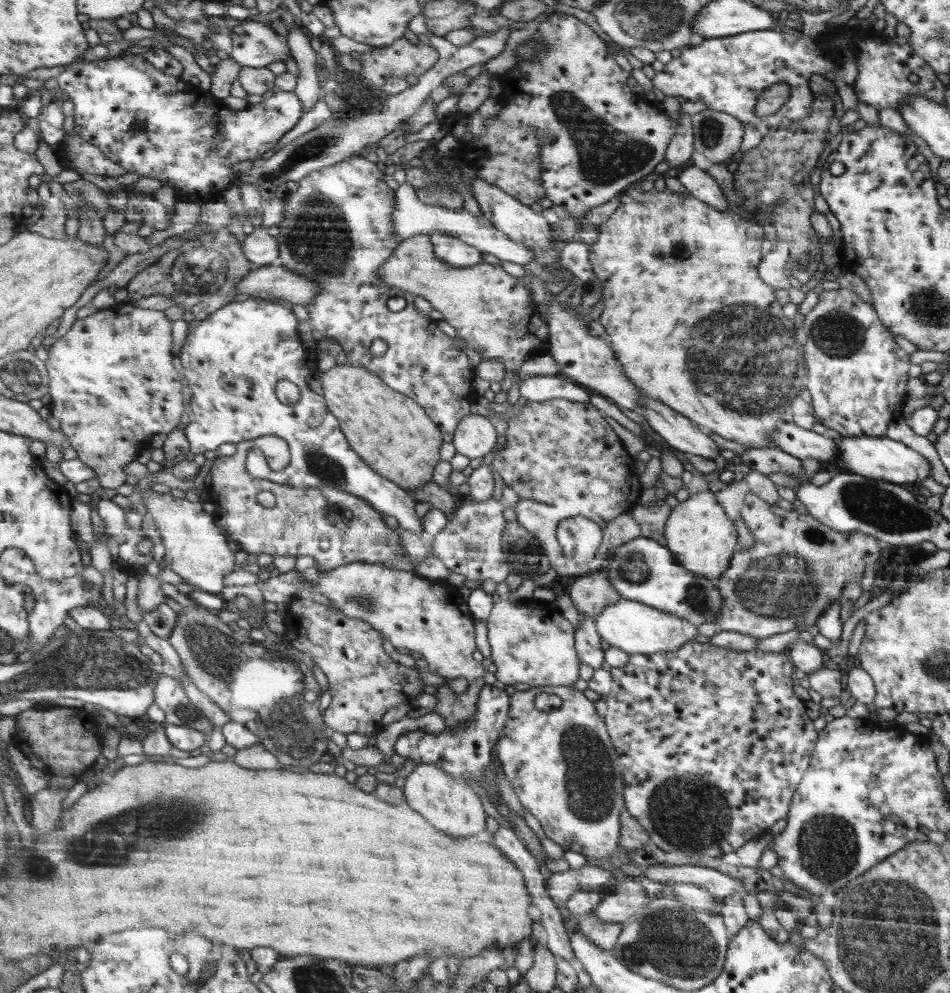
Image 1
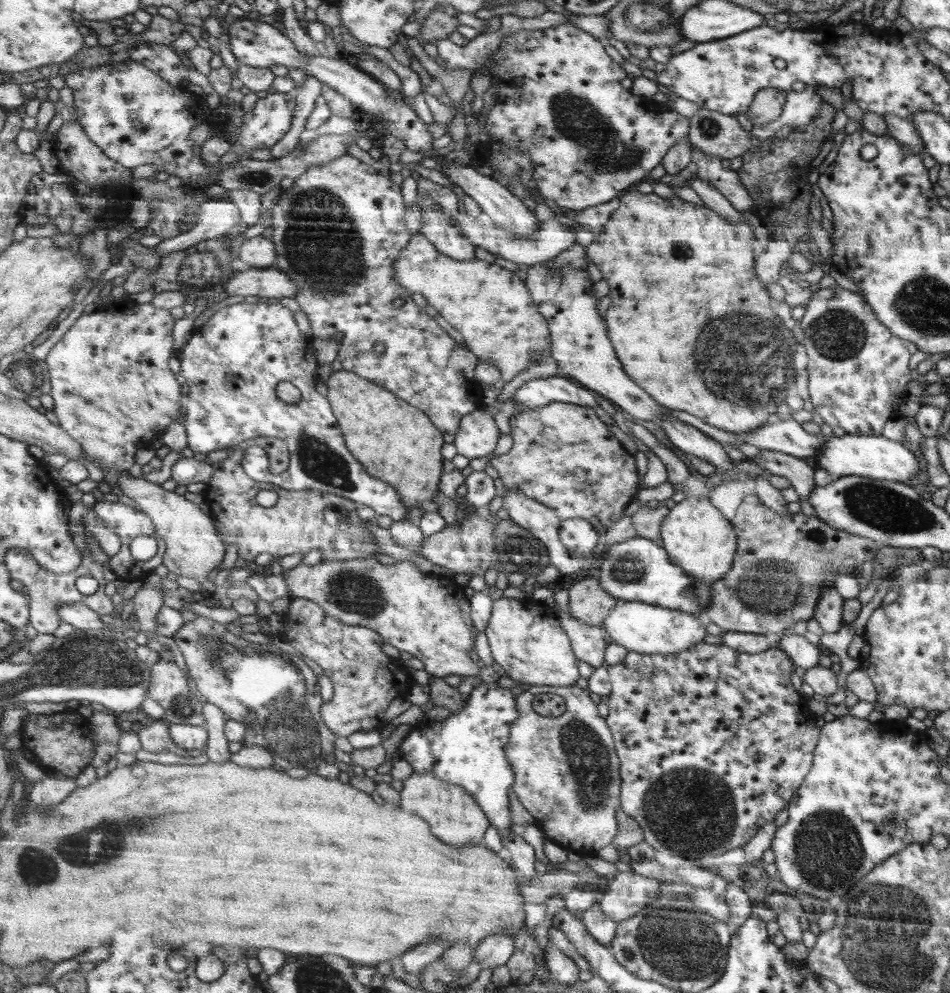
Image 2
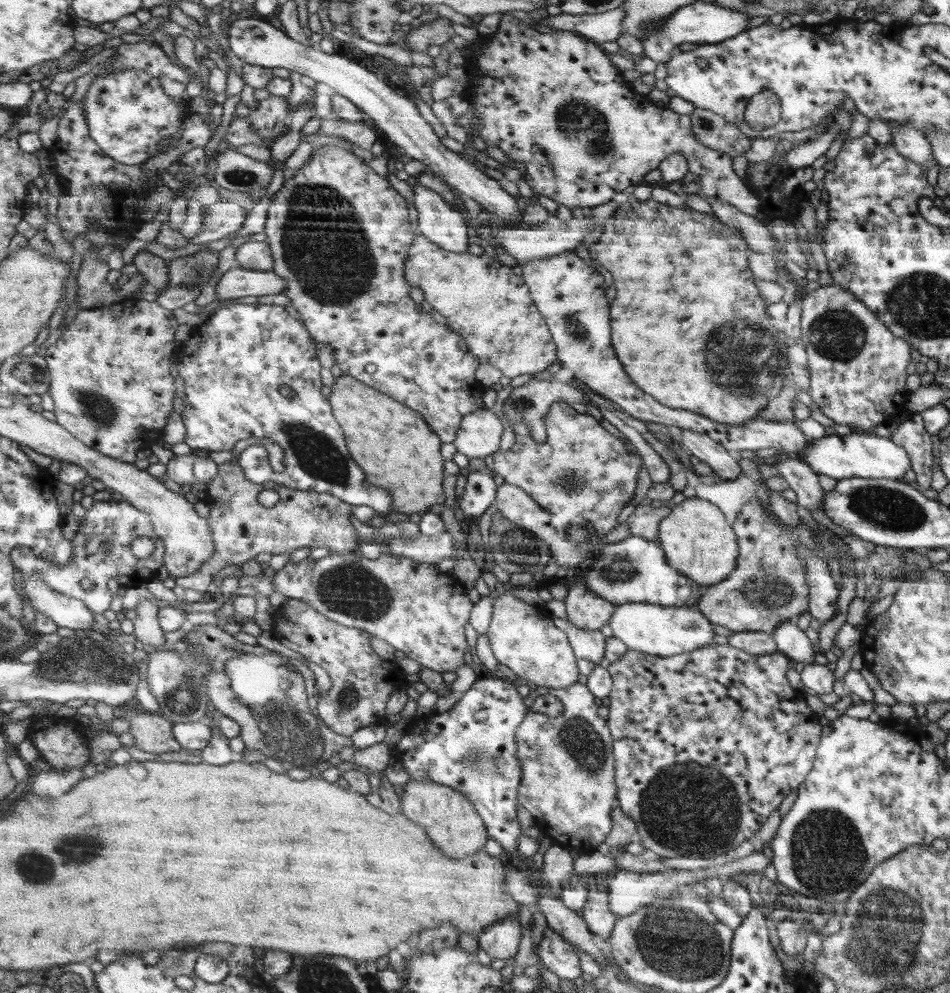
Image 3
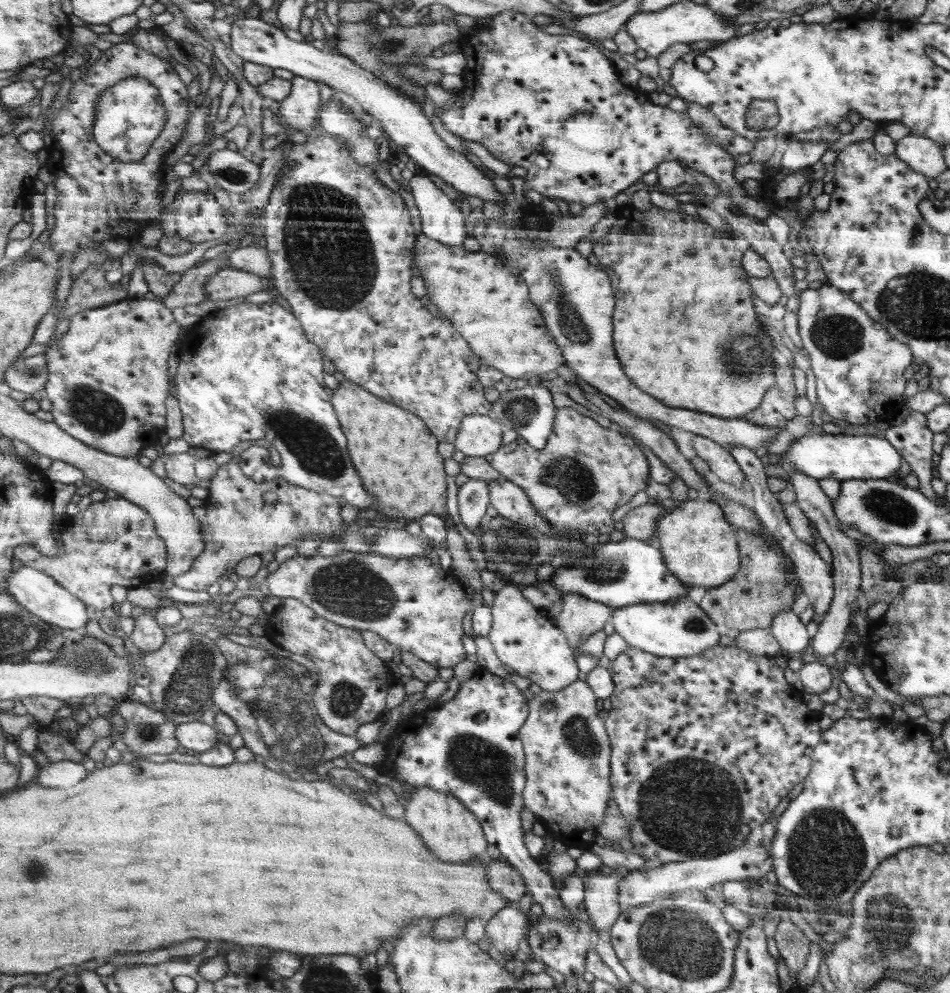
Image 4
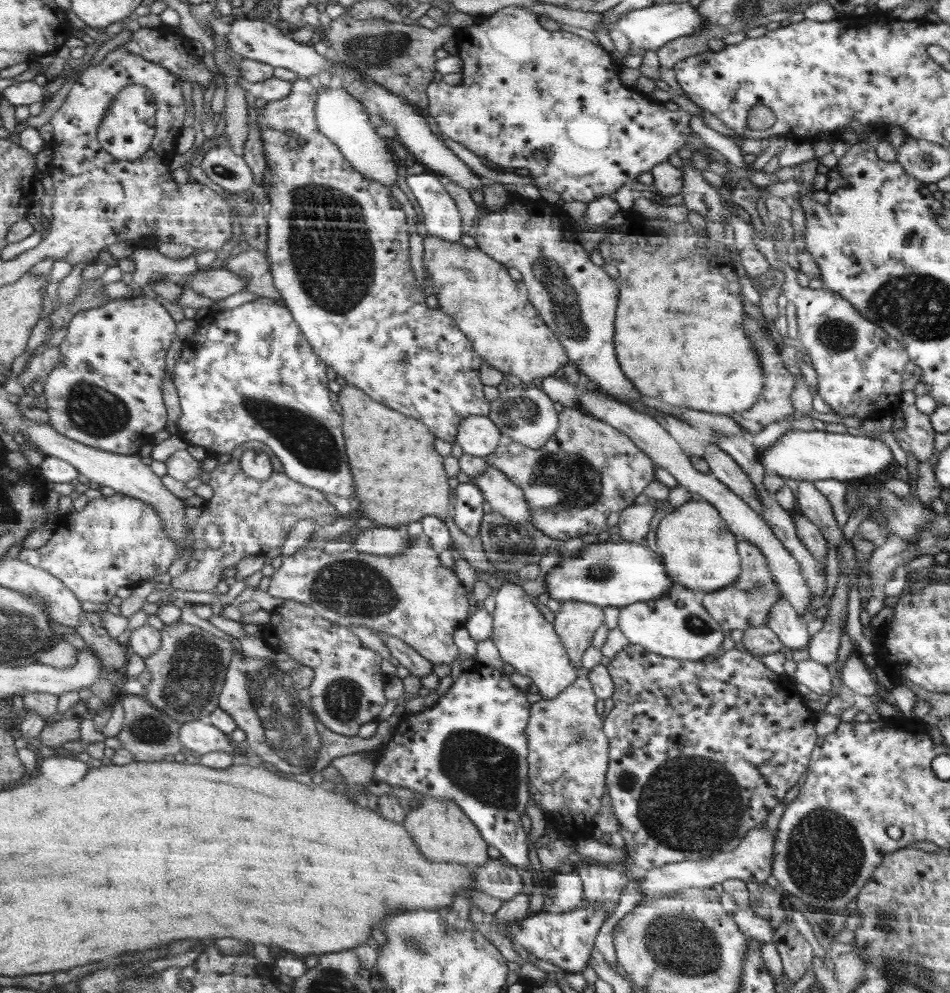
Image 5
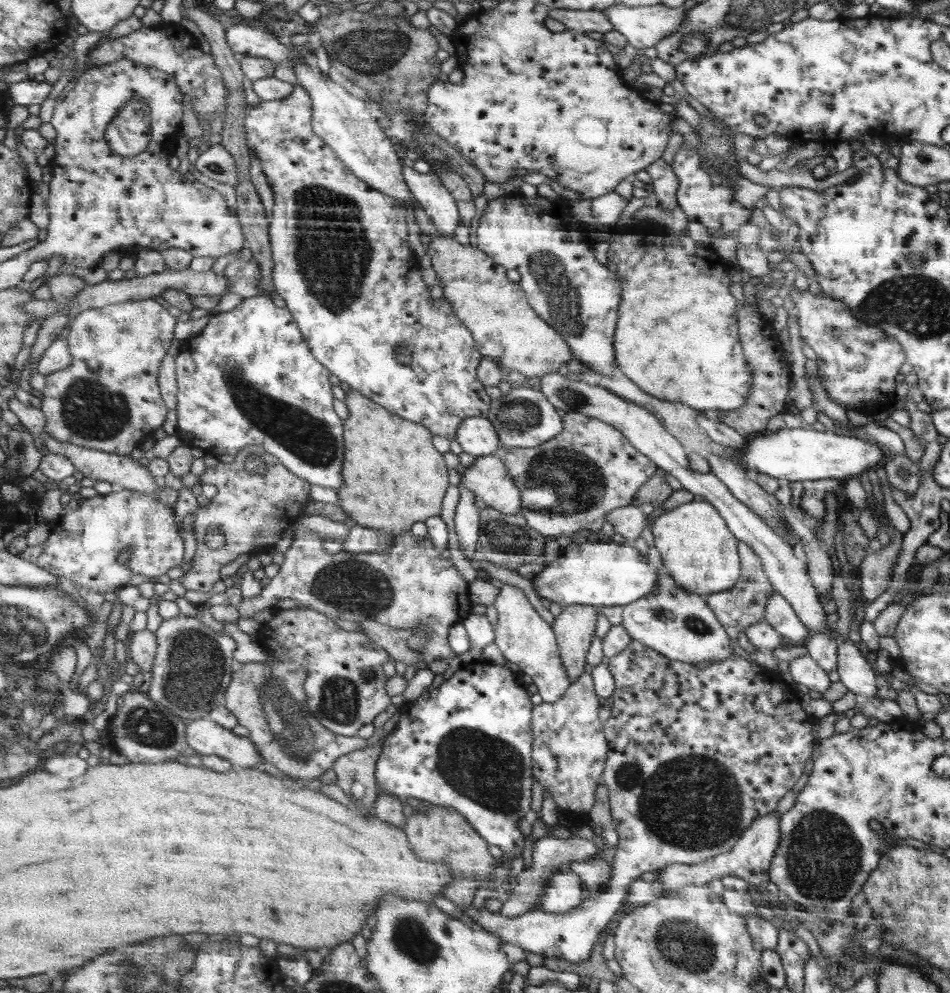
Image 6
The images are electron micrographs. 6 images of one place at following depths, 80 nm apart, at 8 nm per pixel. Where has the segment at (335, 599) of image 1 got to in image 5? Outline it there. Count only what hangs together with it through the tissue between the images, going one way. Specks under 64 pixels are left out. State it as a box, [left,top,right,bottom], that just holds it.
[268,541,470,664]

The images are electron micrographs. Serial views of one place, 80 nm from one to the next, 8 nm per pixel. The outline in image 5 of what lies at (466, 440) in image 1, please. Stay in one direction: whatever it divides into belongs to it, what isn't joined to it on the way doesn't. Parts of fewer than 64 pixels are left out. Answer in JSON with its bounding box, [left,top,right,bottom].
[454,415,504,458]

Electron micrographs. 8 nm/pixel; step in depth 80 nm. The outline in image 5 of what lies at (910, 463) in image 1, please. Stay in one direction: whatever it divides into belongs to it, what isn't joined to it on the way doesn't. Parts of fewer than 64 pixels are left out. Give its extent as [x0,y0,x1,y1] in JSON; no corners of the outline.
[758,426,892,481]

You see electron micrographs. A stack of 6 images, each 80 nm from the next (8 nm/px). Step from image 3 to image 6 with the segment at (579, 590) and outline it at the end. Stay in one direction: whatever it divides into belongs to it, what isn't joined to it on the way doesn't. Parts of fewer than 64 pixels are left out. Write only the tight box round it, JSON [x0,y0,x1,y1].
[554,605,600,681]

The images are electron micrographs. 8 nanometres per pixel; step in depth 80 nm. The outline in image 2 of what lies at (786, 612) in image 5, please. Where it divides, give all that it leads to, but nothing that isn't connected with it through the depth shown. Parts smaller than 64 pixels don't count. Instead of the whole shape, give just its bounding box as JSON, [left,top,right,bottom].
[778,629,825,670]

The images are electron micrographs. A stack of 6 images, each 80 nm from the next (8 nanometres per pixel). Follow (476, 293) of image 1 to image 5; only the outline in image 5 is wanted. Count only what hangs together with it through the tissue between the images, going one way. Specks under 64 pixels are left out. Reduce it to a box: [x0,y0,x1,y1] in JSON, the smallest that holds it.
[423,235,569,384]

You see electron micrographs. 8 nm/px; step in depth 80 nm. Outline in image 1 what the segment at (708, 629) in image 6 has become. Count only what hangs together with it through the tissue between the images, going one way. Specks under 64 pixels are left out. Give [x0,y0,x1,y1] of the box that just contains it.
[594,599,696,656]

